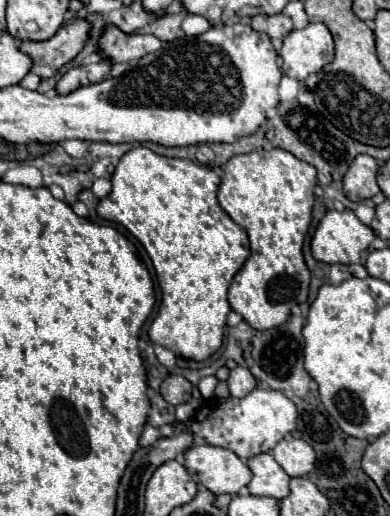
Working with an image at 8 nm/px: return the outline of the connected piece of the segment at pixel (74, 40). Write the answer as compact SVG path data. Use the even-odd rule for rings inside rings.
M83 17L63 25L47 41L23 41L21 51L33 59L33 73L41 79L53 77L65 63L75 59L89 39L91 23Z

